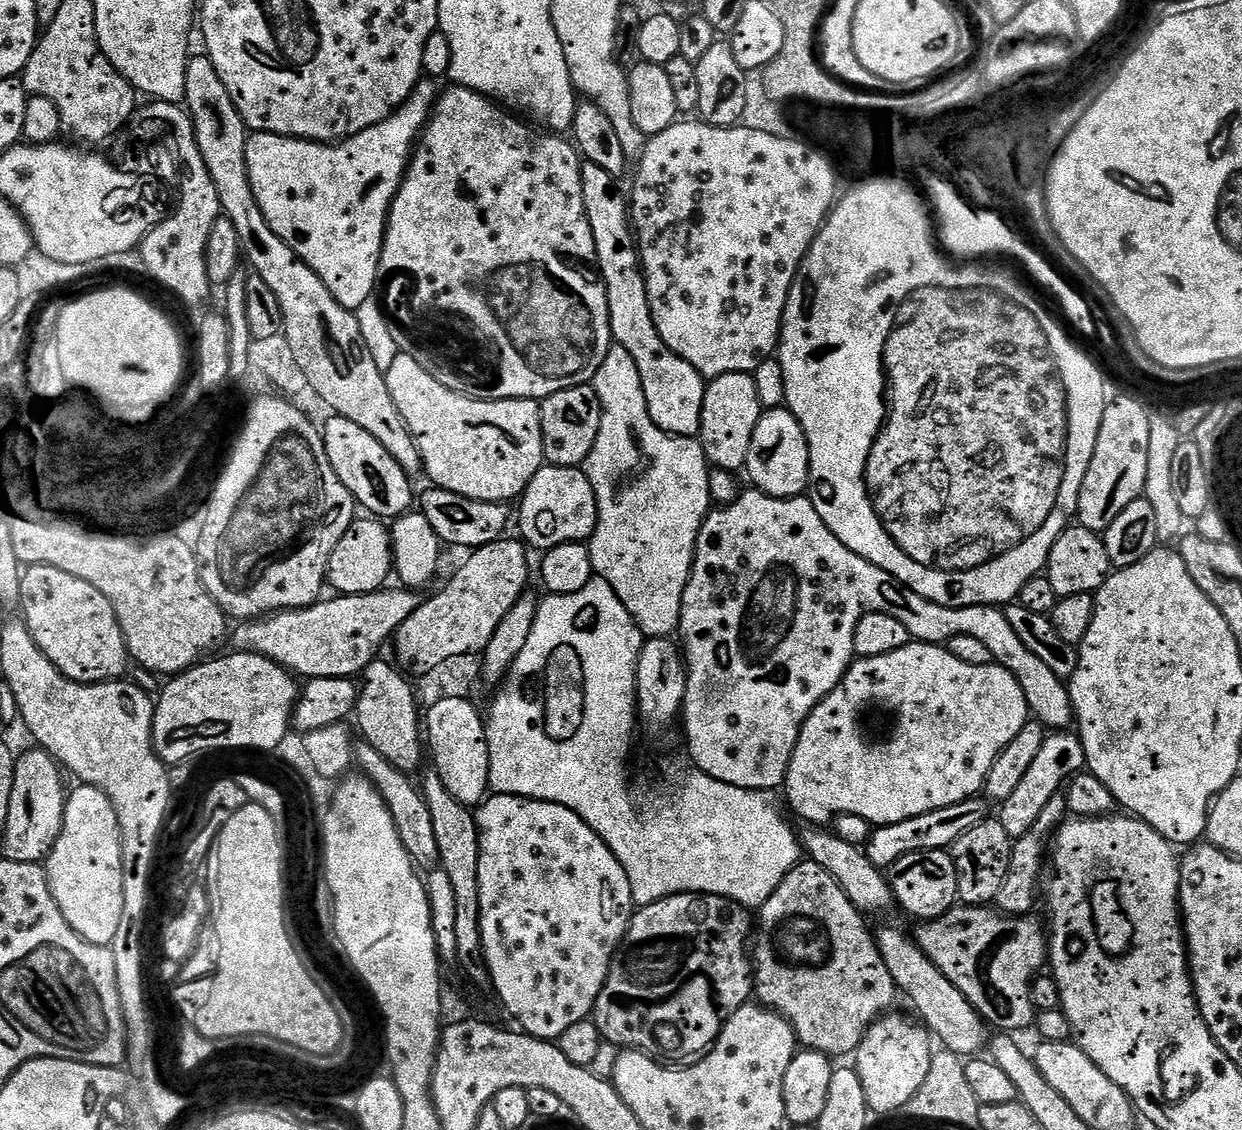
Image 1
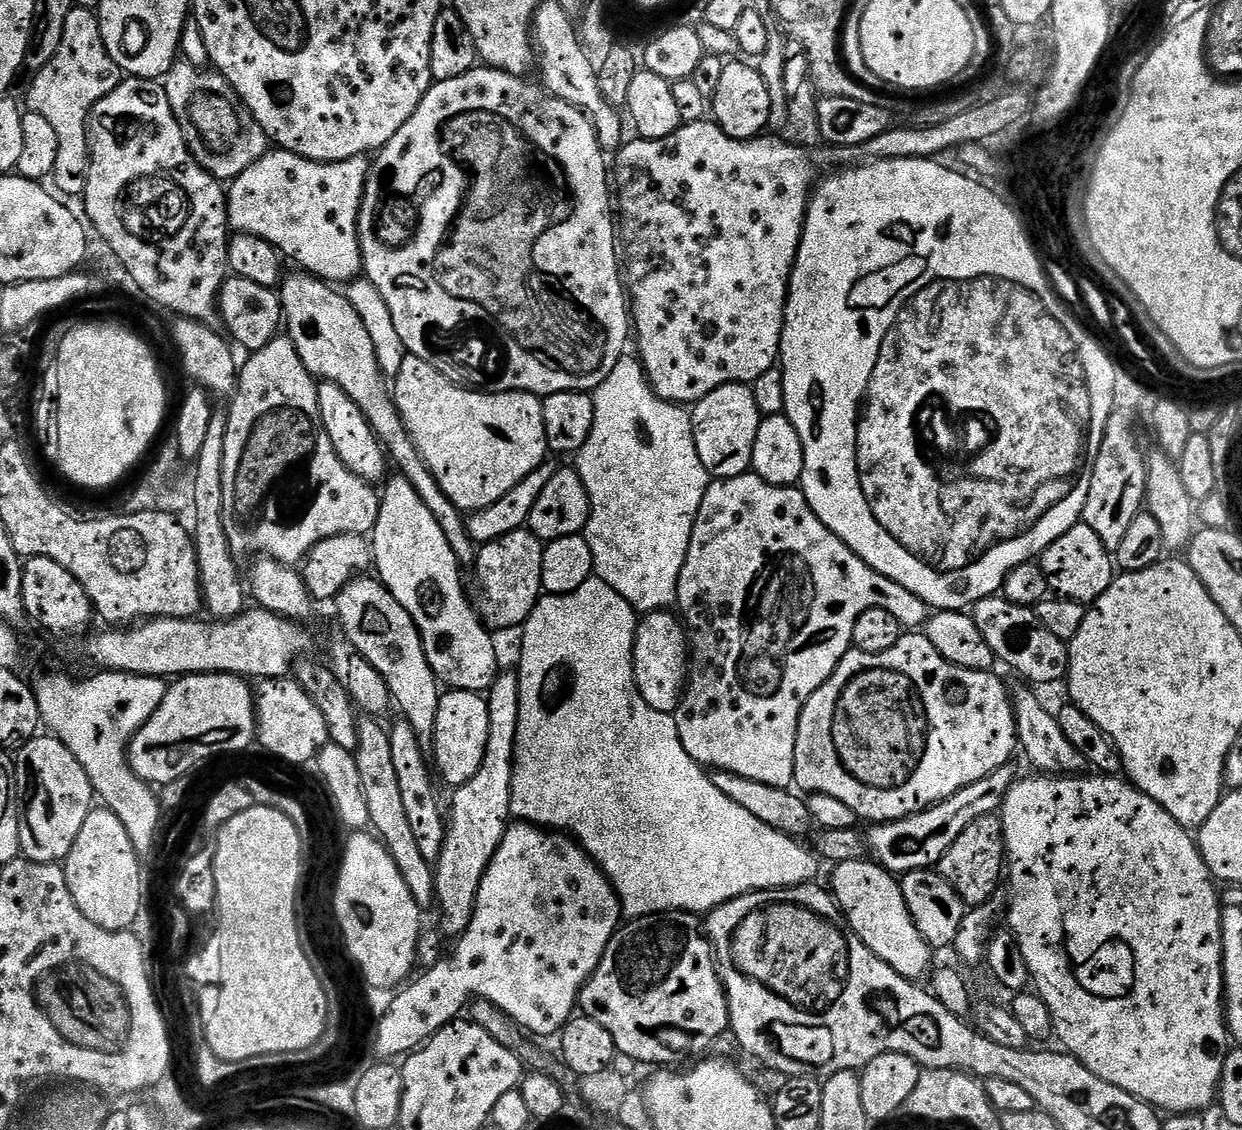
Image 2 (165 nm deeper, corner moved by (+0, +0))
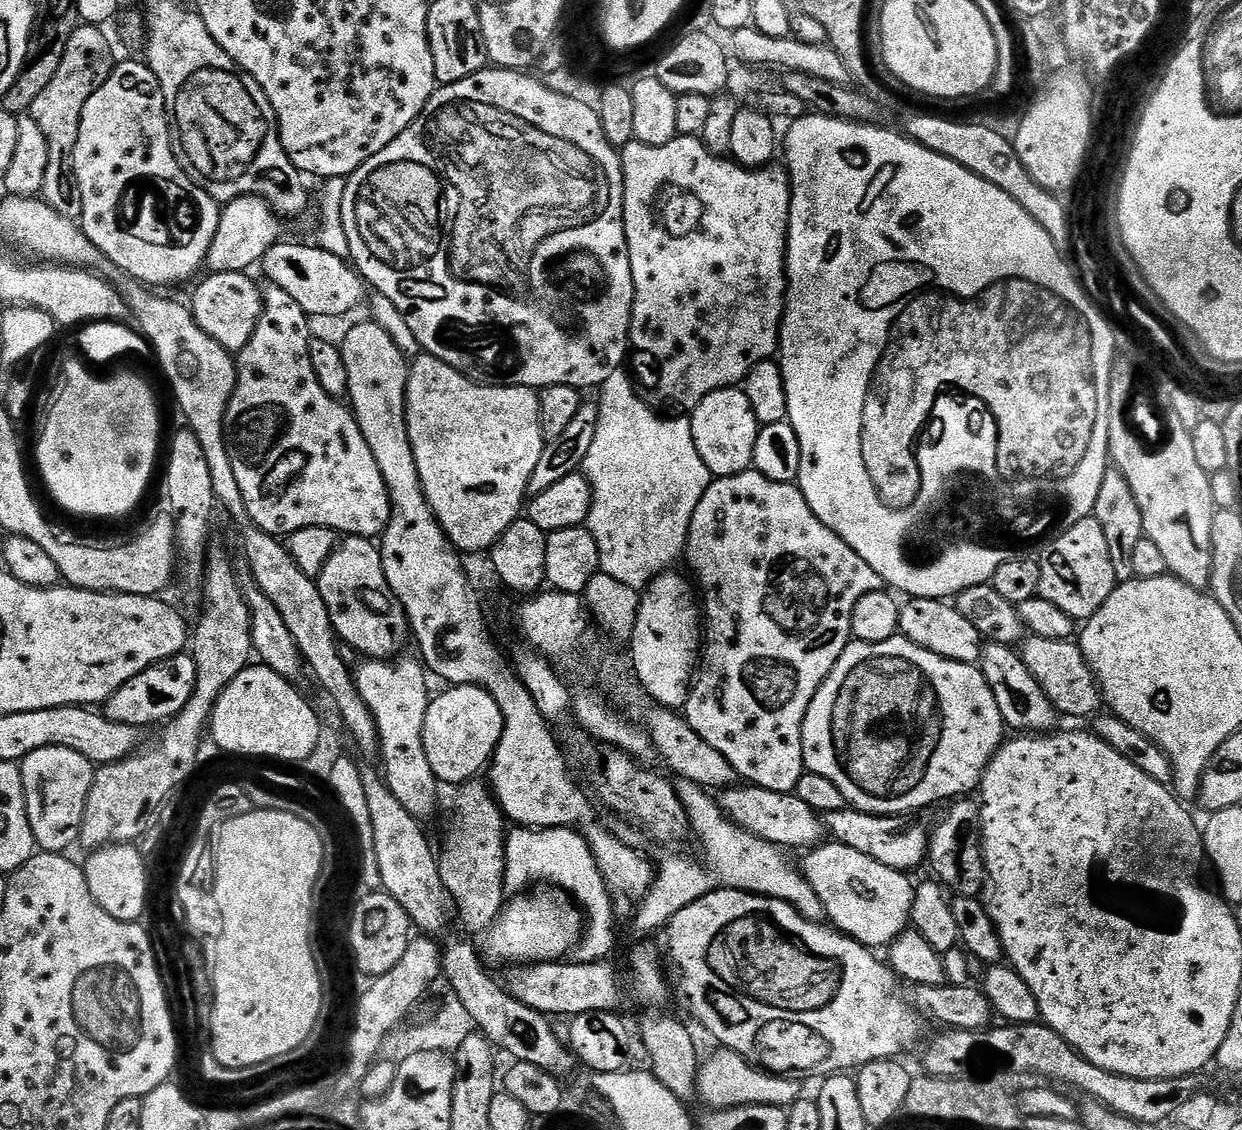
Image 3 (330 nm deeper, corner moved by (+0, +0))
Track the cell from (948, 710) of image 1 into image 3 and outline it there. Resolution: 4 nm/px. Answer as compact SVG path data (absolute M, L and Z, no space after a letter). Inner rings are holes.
M899 634L891 636L886 642L871 644L861 640L852 640L842 650L838 662L830 670L822 686L814 694L810 706L806 710L806 718L802 726L802 754L807 771L822 774L822 778L830 778L838 790L842 790L845 801L861 812L872 812L875 816L898 816L912 814L915 808L928 808L939 800L951 802L979 785L984 777L988 763L996 754L996 749L1005 743L1006 725L1002 718L1002 710L998 710L998 702L994 702L994 690L986 682L979 667L974 664L963 664L942 658L938 654L930 654L930 650L922 650L922 646L914 646L914 642Z

